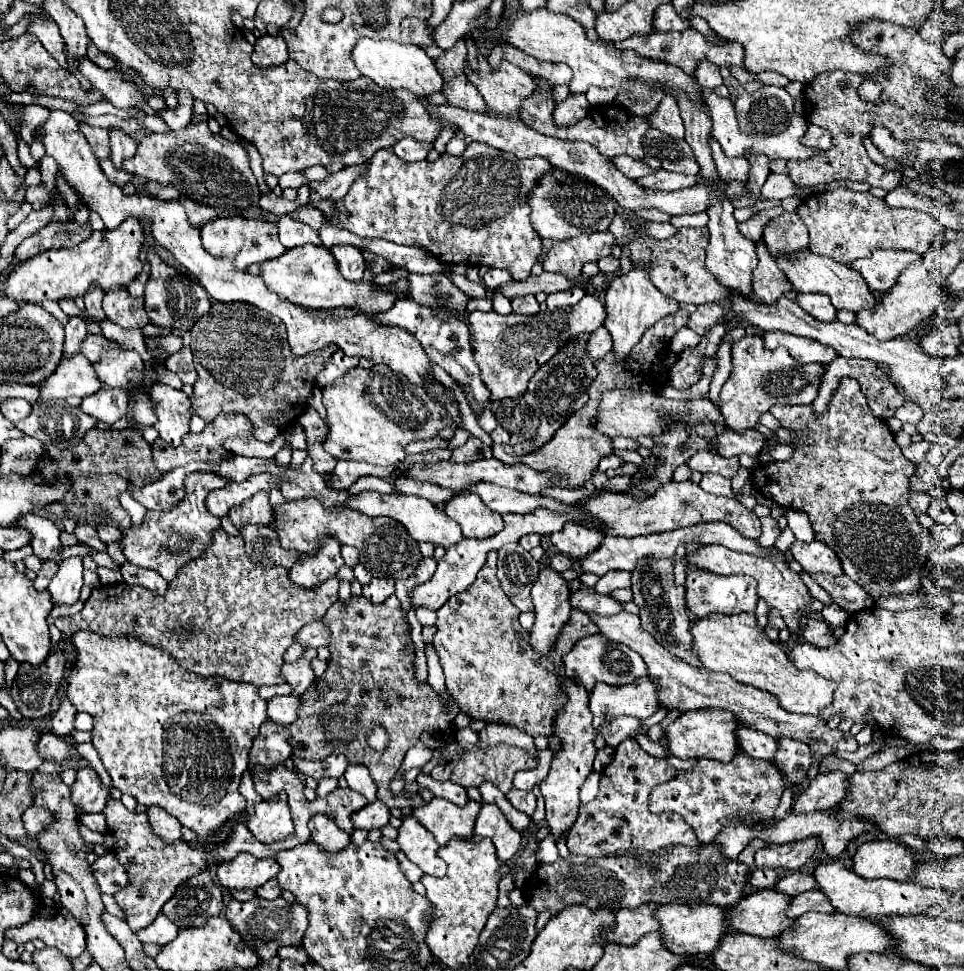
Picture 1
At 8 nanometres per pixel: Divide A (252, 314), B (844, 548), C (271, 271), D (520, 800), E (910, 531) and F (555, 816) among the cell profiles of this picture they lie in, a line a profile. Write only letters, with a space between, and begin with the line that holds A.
A
B E
C
D
F

